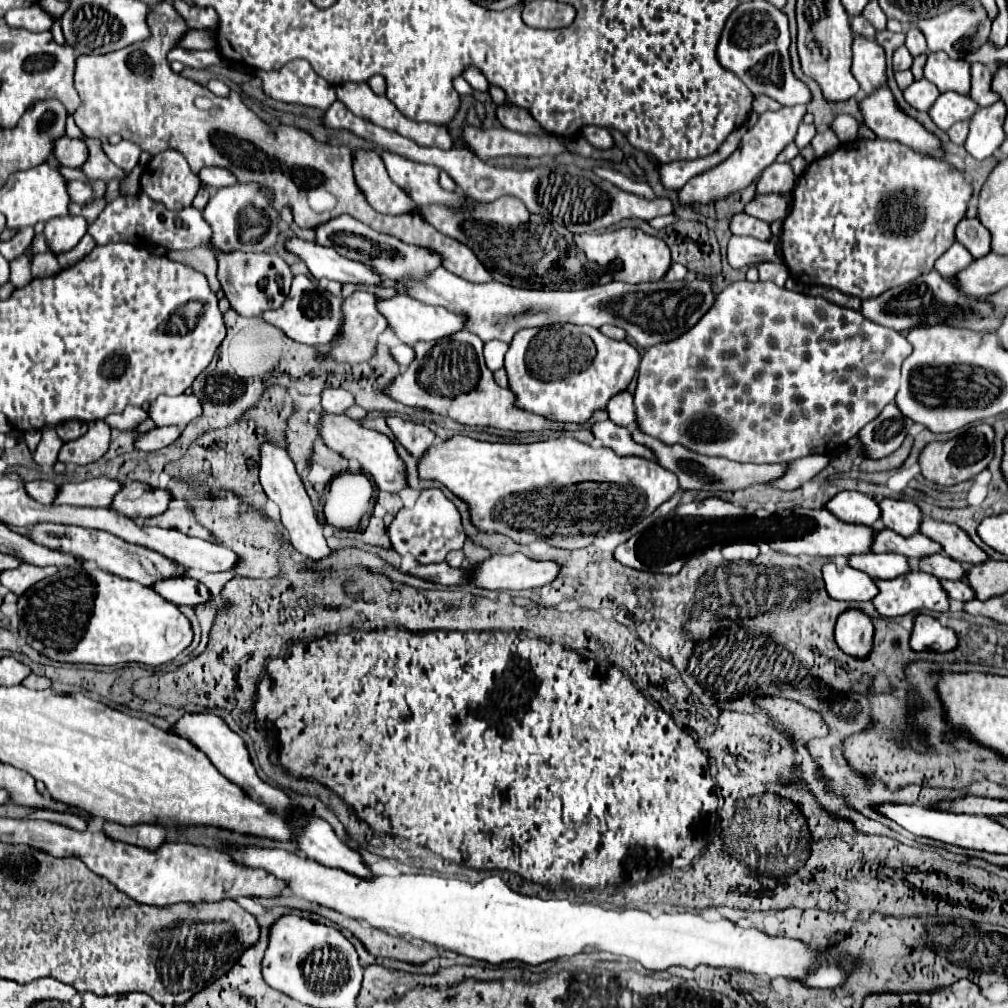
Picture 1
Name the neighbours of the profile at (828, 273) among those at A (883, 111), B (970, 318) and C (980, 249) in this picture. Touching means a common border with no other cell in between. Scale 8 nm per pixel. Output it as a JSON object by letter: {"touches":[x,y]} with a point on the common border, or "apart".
{"A":{"touches":[911,148]},"B":{"touches":[898,285]},"C":{"touches":[955,229]}}

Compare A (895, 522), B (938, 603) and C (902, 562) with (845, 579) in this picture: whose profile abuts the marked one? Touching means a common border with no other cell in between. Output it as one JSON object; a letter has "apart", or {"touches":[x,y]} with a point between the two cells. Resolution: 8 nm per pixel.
{"A":"apart","B":{"touches":[877,589]},"C":{"touches":[861,571]}}

